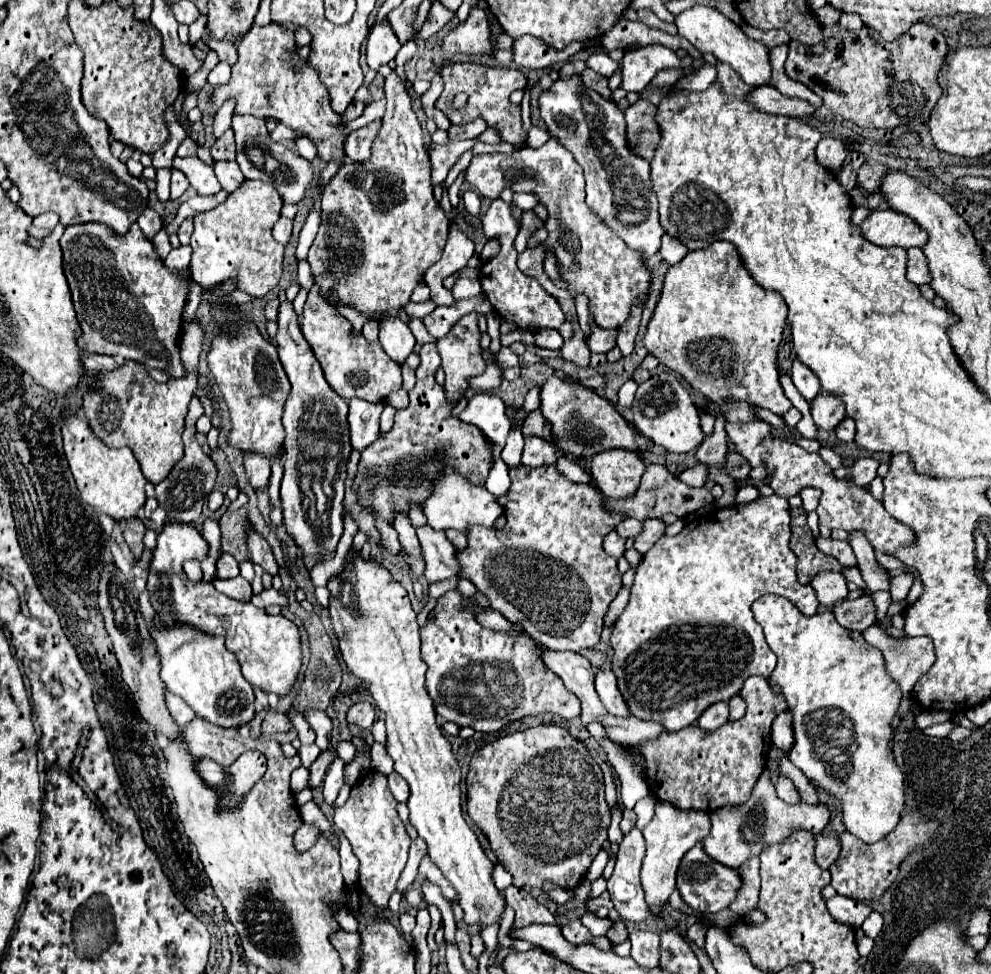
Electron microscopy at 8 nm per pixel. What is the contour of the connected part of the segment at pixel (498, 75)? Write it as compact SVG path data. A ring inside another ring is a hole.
M459 62L441 68L441 78L443 78L443 92L437 98L435 108L445 112L451 124L467 124L473 118L483 118L491 128L499 130L501 140L517 146L523 144L525 132L521 128L521 108L509 100L513 90L527 86L527 80L519 70L499 70L499 68L487 68L477 62ZM459 92L465 92L469 96L469 102L463 110L453 108L453 98Z

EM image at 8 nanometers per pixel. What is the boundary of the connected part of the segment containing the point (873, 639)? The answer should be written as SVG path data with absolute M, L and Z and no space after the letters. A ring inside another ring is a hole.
M873 624L863 632L863 638L883 652L887 674L891 674L903 694L911 694L919 676L929 672L935 662L934 645L927 636L903 636L903 640L895 642L885 630Z

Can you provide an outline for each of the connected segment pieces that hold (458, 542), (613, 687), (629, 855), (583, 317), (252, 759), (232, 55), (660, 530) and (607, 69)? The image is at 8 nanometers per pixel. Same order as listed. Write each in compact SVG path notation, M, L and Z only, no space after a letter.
M445 530L445 534L447 534L447 538L451 540L451 544L453 544L459 552L463 552L463 550L467 548L467 536L465 536L465 534L455 532L455 530Z
M611 670L607 672L597 672L595 674L595 690L599 694L599 700L601 704L605 706L605 710L611 714L611 716L619 716L619 718L627 718L631 716L629 708L627 708L627 702L623 700L621 692L617 690L617 682L615 682L615 674Z
M633 828L629 834L623 836L619 844L615 870L607 882L607 890L621 918L647 918L653 914L651 908L647 908L643 886L639 880L643 856L645 840L641 836L641 830Z
M579 294L575 298L576 302L576 312L578 317L578 322L581 324L581 330L585 334L585 338L589 336L589 310L588 310L588 298L584 294Z
M245 752L243 756L239 756L229 766L229 774L233 776L233 786L229 790L233 792L233 796L225 798L223 804L227 806L239 804L241 794L245 794L265 774L265 766L267 766L267 760L261 752Z
M205 30L203 32L203 38L201 38L205 44L207 44L207 48L211 48L211 50L215 50L217 54L219 54L219 58L223 60L223 62L227 62L229 66L233 66L235 62L237 62L237 50L235 50L235 46L229 46L229 44L225 44L225 42L217 42L217 40L213 40L211 36L209 36L209 32Z
M659 519L644 520L643 529L634 541L634 548L644 555L664 535L665 528L665 523Z
M595 52L595 54L591 54L589 58L587 58L587 68L591 68L591 70L595 70L597 74L601 74L601 76L605 76L605 78L609 78L615 70L617 70L617 62L615 60L611 60L609 56L607 56L607 52Z

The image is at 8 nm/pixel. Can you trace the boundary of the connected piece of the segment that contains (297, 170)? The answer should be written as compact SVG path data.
M233 116L231 128L235 130L235 142L237 142L237 164L241 168L241 172L245 174L245 178L249 180L261 180L271 184L279 196L283 198L283 202L289 204L299 204L307 198L309 190L315 186L315 174L311 168L311 162L303 156L299 156L297 152L293 152L291 148L287 148L285 144L273 142L269 138L269 132L265 128L265 120L259 120L255 116Z

